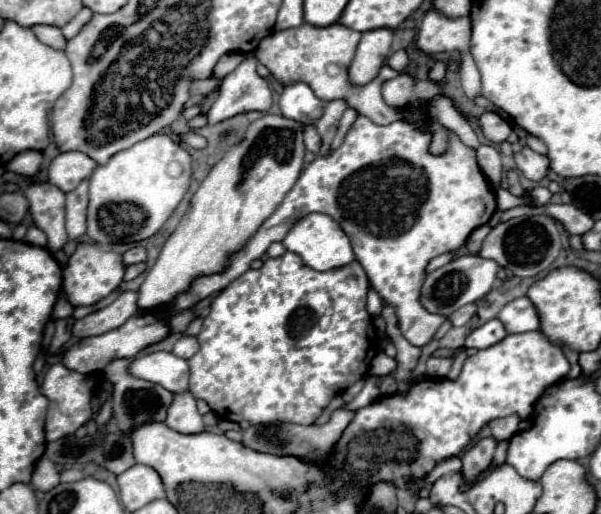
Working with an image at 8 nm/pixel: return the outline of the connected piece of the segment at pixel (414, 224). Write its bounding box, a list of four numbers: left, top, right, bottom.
[174,115,496,347]

